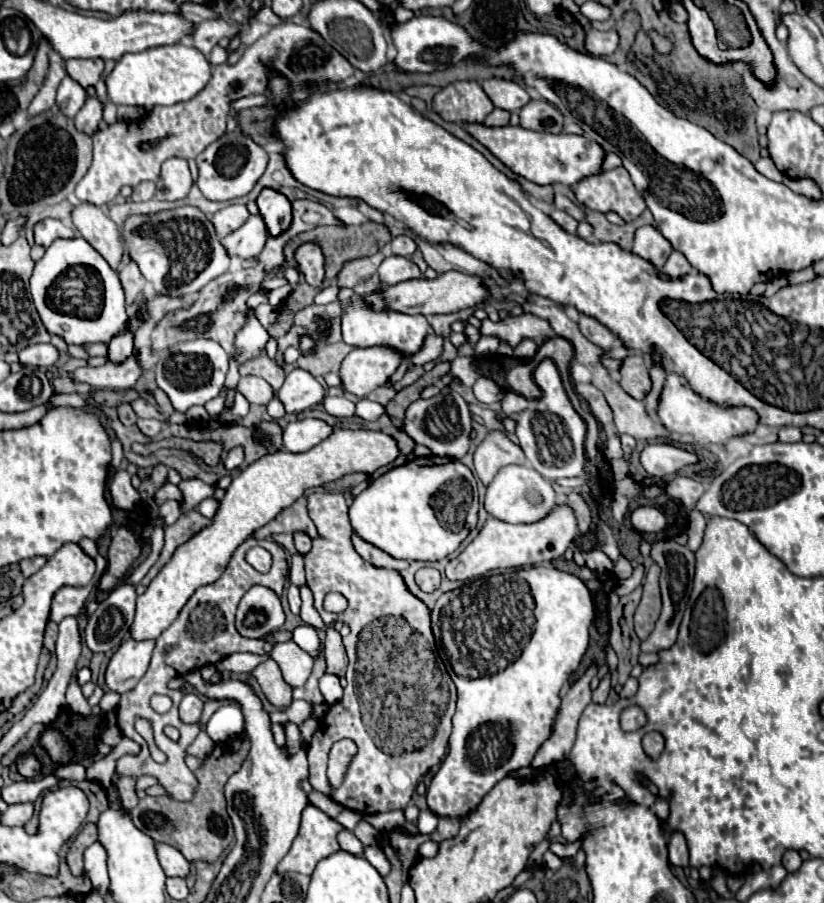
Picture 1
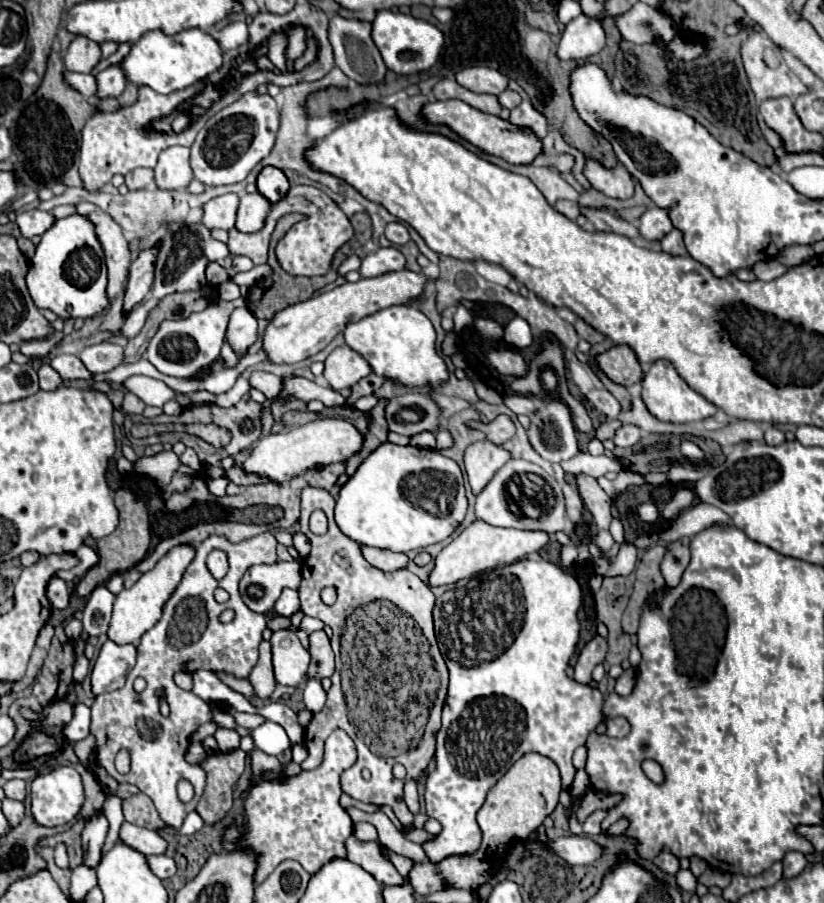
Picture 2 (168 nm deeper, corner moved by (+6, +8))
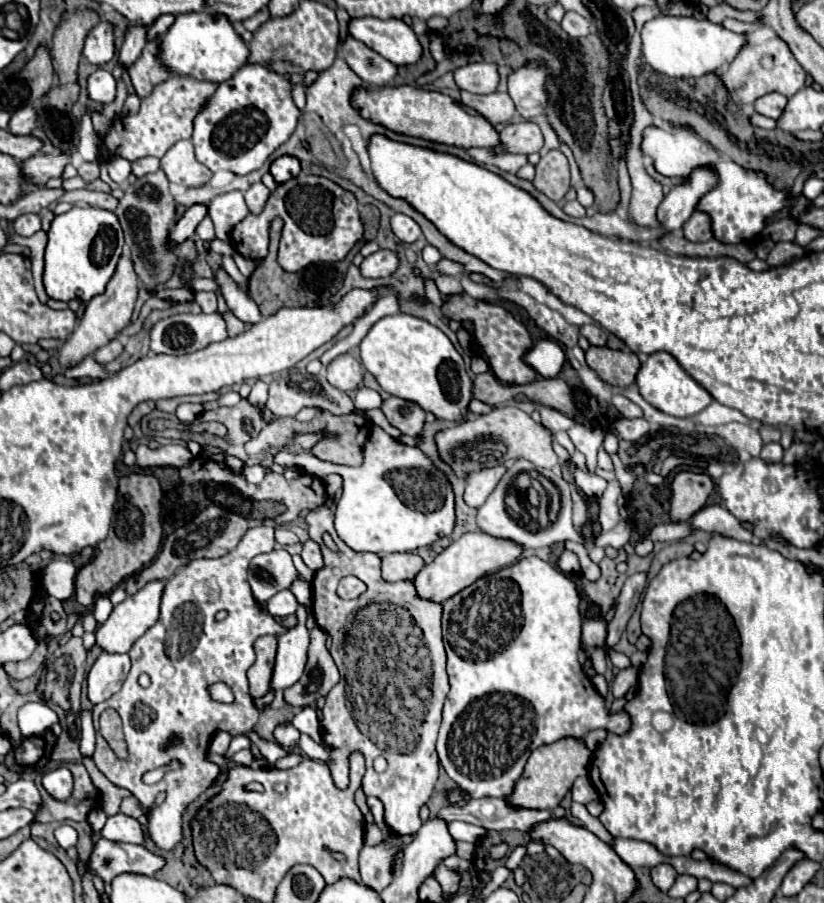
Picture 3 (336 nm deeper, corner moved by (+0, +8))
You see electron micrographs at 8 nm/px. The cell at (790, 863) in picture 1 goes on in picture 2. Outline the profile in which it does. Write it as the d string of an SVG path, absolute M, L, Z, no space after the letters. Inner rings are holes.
M787 851L783 857L783 877L795 877L803 871L803 867L807 865L807 859L803 853L799 851Z

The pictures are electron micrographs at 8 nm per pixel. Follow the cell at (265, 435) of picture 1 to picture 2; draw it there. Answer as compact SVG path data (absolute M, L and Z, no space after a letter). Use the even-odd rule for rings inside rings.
M245 395L235 407L229 409L217 405L205 405L201 415L205 423L217 423L231 431L233 439L227 445L229 455L237 455L239 451L247 449L251 443L261 439L261 431L263 431L261 405L253 401L249 395Z

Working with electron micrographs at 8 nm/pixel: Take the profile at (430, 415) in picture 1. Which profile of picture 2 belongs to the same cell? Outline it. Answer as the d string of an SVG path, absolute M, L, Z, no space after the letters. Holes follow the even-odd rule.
M407 393L389 399L385 417L391 431L407 437L423 431L435 433L441 427L441 407L429 393Z

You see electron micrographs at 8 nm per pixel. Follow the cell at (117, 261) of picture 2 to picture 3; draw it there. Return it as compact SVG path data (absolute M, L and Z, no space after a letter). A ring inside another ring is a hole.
M127 257L119 259L117 271L111 277L111 281L105 287L105 293L93 297L79 321L79 325L75 327L75 331L67 337L67 341L59 347L59 363L61 367L75 367L79 365L85 357L93 355L99 347L107 345L109 341L113 341L117 337L117 333L129 325L131 321L131 313L133 313L133 305L139 293L139 281L135 277L133 265Z

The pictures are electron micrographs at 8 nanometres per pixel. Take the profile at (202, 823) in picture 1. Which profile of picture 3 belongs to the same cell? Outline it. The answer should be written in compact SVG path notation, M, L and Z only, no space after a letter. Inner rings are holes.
M123 797L121 799L121 807L119 807L125 815L129 815L129 817L141 817L141 815L145 815L143 813L143 807L139 805L139 801L135 801L135 797Z

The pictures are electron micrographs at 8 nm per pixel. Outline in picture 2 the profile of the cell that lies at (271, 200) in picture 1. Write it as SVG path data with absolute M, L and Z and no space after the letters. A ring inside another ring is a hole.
M265 167L259 177L257 177L257 191L269 201L269 203L277 203L281 201L287 191L289 191L289 183L287 177L283 175L283 171L275 169L275 167Z

